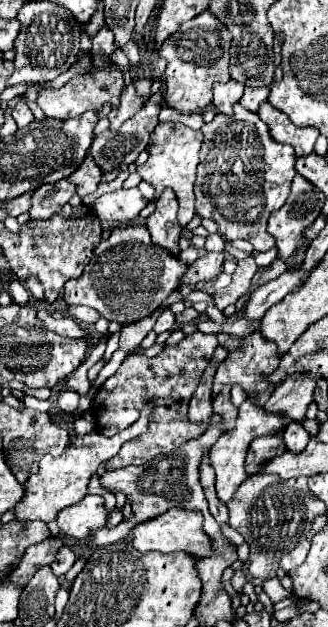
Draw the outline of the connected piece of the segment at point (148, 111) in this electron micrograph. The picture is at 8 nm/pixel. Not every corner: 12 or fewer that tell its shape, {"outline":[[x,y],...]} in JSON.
{"outline":[[161,93],[115,133],[93,139],[91,155],[111,171],[135,163],[159,123]]}

